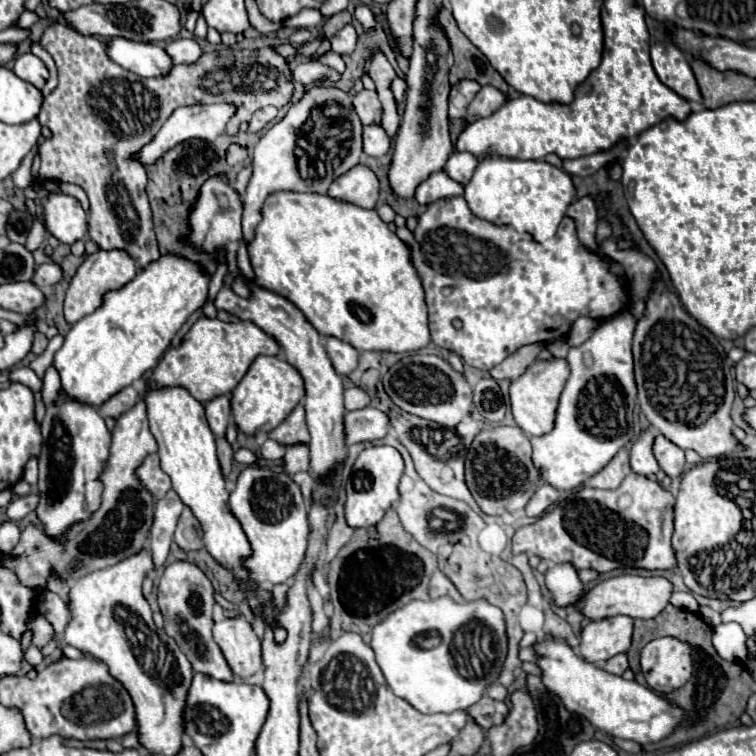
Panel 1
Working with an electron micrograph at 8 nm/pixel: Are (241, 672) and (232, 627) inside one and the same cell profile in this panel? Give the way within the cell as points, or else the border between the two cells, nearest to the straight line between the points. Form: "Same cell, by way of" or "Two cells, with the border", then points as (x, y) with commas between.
Same cell, by way of (239, 670)

